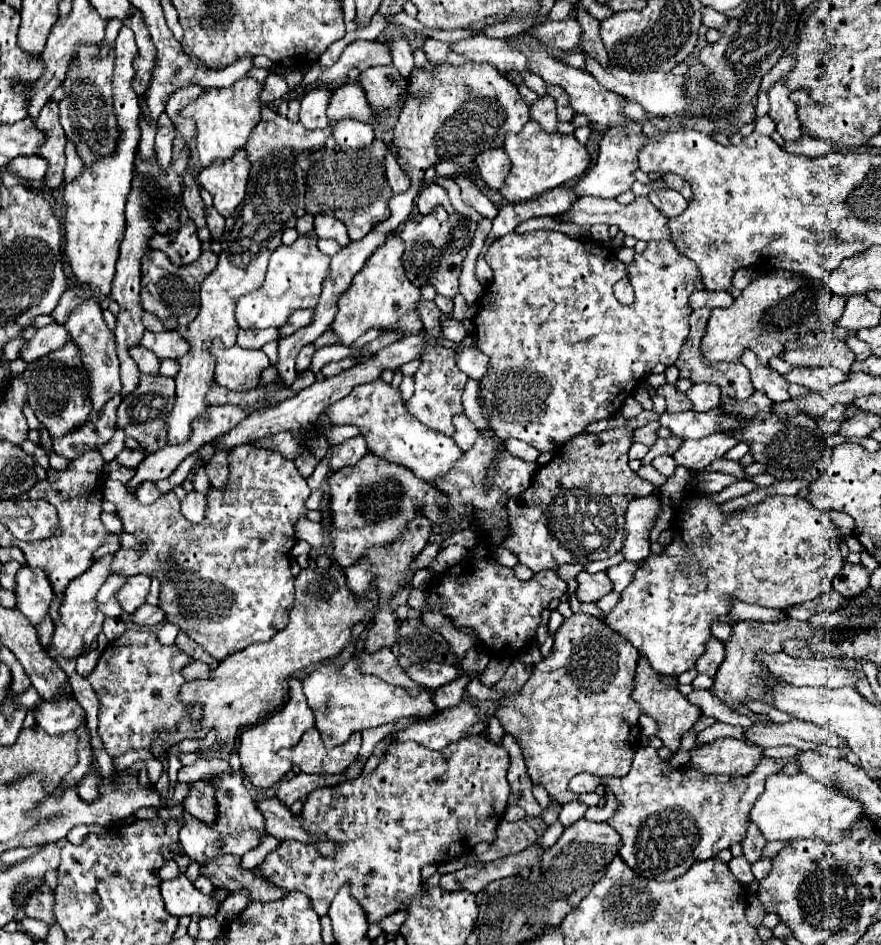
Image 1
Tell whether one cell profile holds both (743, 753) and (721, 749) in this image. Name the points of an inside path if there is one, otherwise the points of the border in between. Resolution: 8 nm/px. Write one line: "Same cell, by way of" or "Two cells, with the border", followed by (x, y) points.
Same cell, by way of (732, 752)

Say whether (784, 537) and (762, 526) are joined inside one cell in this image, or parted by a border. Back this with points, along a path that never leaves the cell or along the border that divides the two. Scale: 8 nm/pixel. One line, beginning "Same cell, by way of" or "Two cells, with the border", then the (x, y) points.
Same cell, by way of (772, 535)

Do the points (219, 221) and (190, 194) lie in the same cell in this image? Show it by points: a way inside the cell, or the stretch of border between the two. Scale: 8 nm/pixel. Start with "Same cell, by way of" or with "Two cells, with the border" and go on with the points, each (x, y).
Two cells, with the border (206, 208), (206, 225), (209, 227), (212, 240)

